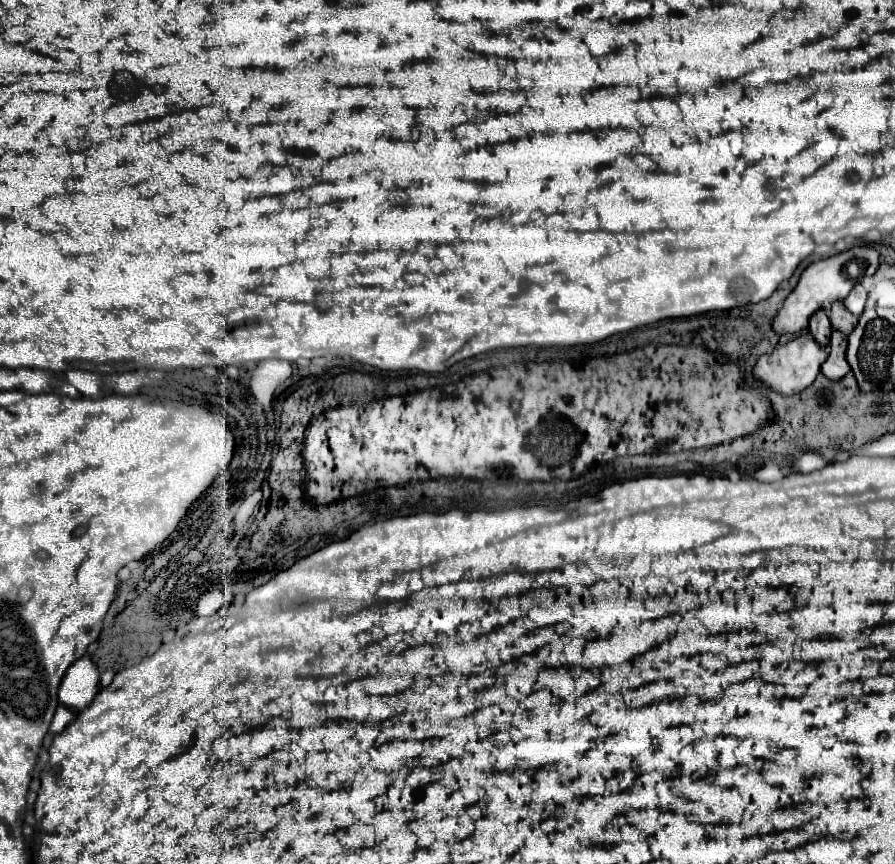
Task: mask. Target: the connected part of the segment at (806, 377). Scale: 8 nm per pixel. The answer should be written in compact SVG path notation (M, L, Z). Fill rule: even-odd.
M803 334L803 336L787 342L785 346L775 348L771 354L763 354L757 360L757 364L753 366L753 376L757 380L761 380L765 386L769 386L771 390L775 390L783 396L793 396L793 394L803 392L805 388L809 388L815 382L825 358L827 358L827 350L821 348L809 334Z

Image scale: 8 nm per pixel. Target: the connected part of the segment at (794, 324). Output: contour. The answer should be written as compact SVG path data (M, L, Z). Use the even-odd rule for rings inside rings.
M861 246L861 248L851 248L851 250L847 250L847 252L841 252L841 254L831 256L831 258L825 258L825 260L819 260L819 262L809 264L809 266L803 270L803 274L801 274L801 278L799 278L795 290L785 298L785 304L783 304L781 310L775 314L775 318L773 318L773 330L775 330L777 334L795 334L795 332L799 332L799 330L803 330L803 328L809 326L809 318L811 318L813 312L817 312L817 310L827 310L827 308L829 308L833 302L837 302L837 300L843 300L845 308L847 308L851 314L859 316L859 314L863 312L865 300L867 300L867 290L865 290L859 282L857 282L857 286L855 286L855 280L851 280L851 278L845 274L845 272L849 272L849 264L853 264L853 268L855 268L855 264L857 264L857 268L855 268L855 272L859 270L857 276L859 276L859 274L861 274L861 278L873 276L875 270L879 268L879 252L873 250L871 246Z

